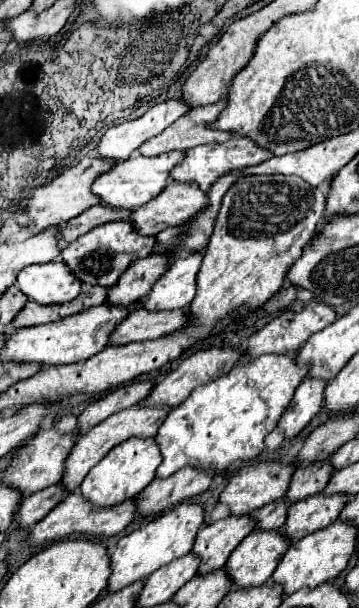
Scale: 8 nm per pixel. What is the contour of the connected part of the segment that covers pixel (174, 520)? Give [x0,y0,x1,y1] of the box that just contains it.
[108,503,204,591]

